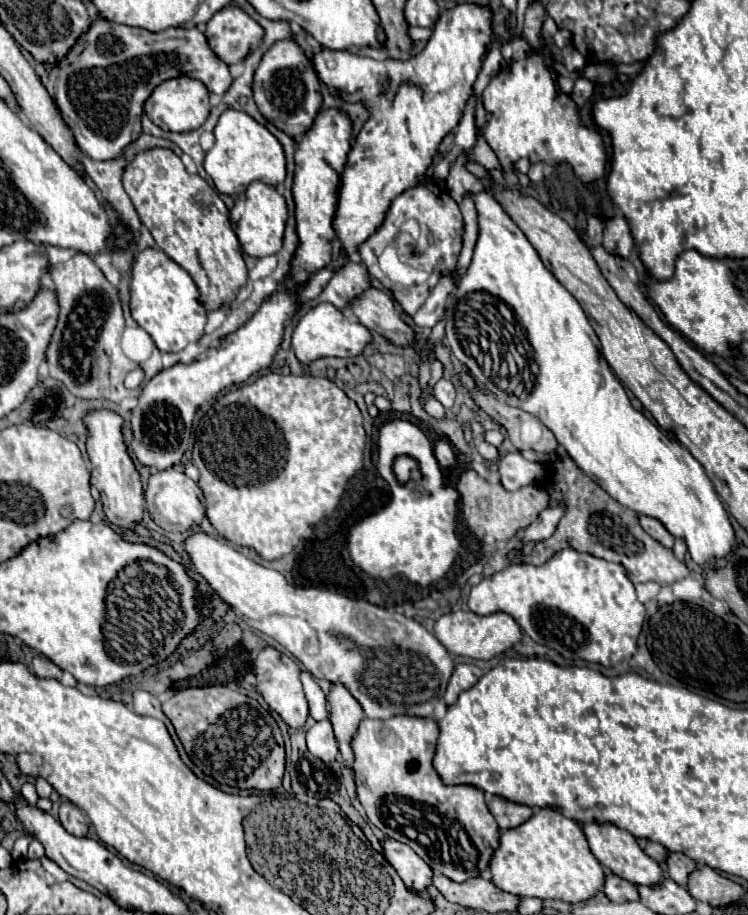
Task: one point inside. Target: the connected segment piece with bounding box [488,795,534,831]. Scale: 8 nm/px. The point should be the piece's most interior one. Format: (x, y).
(509, 815)

